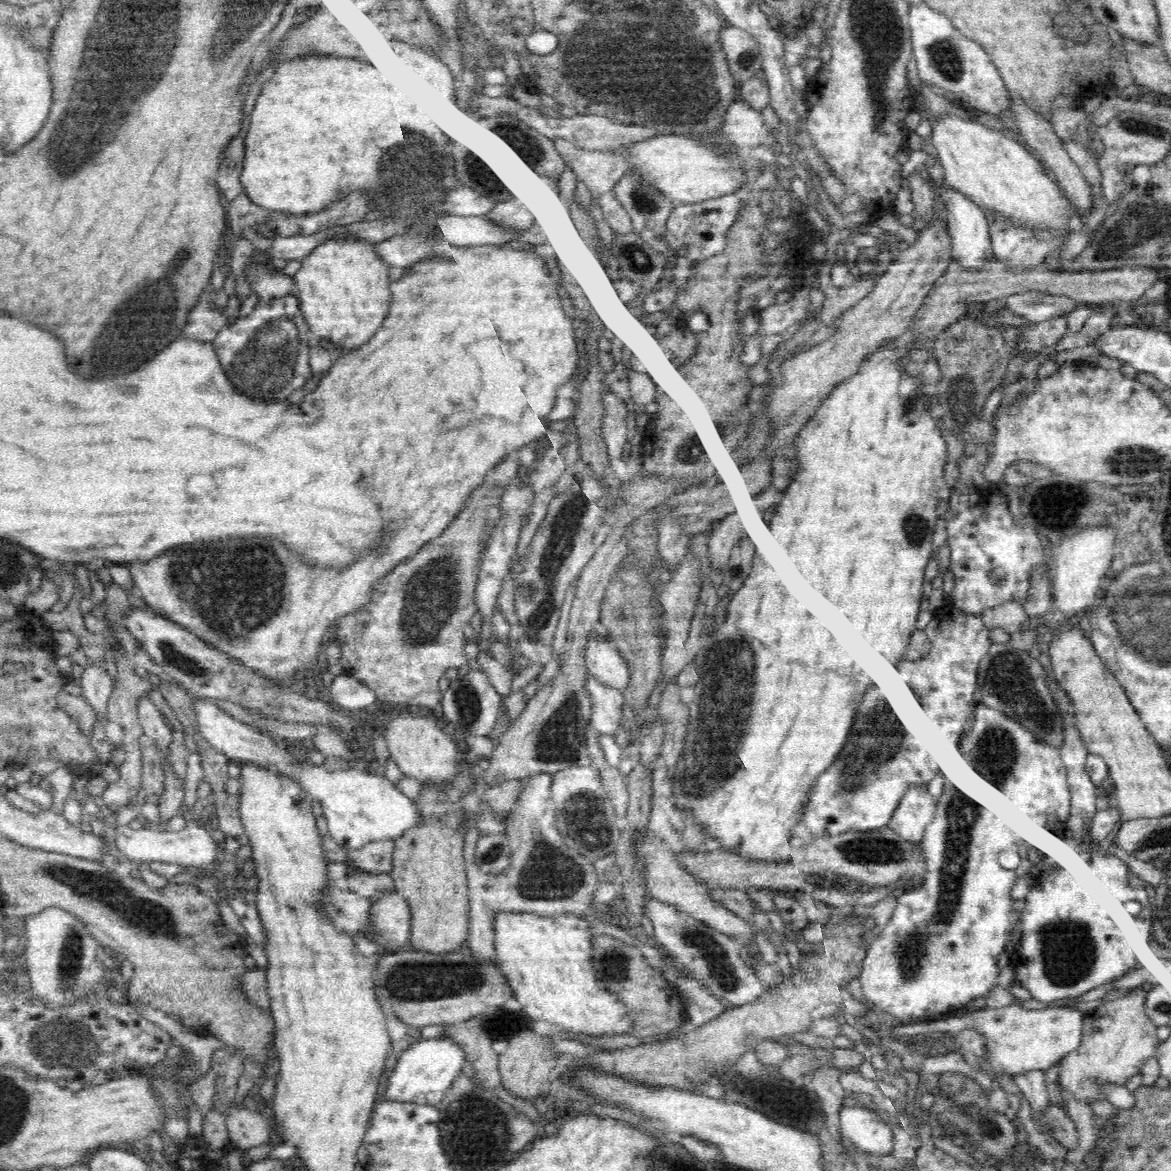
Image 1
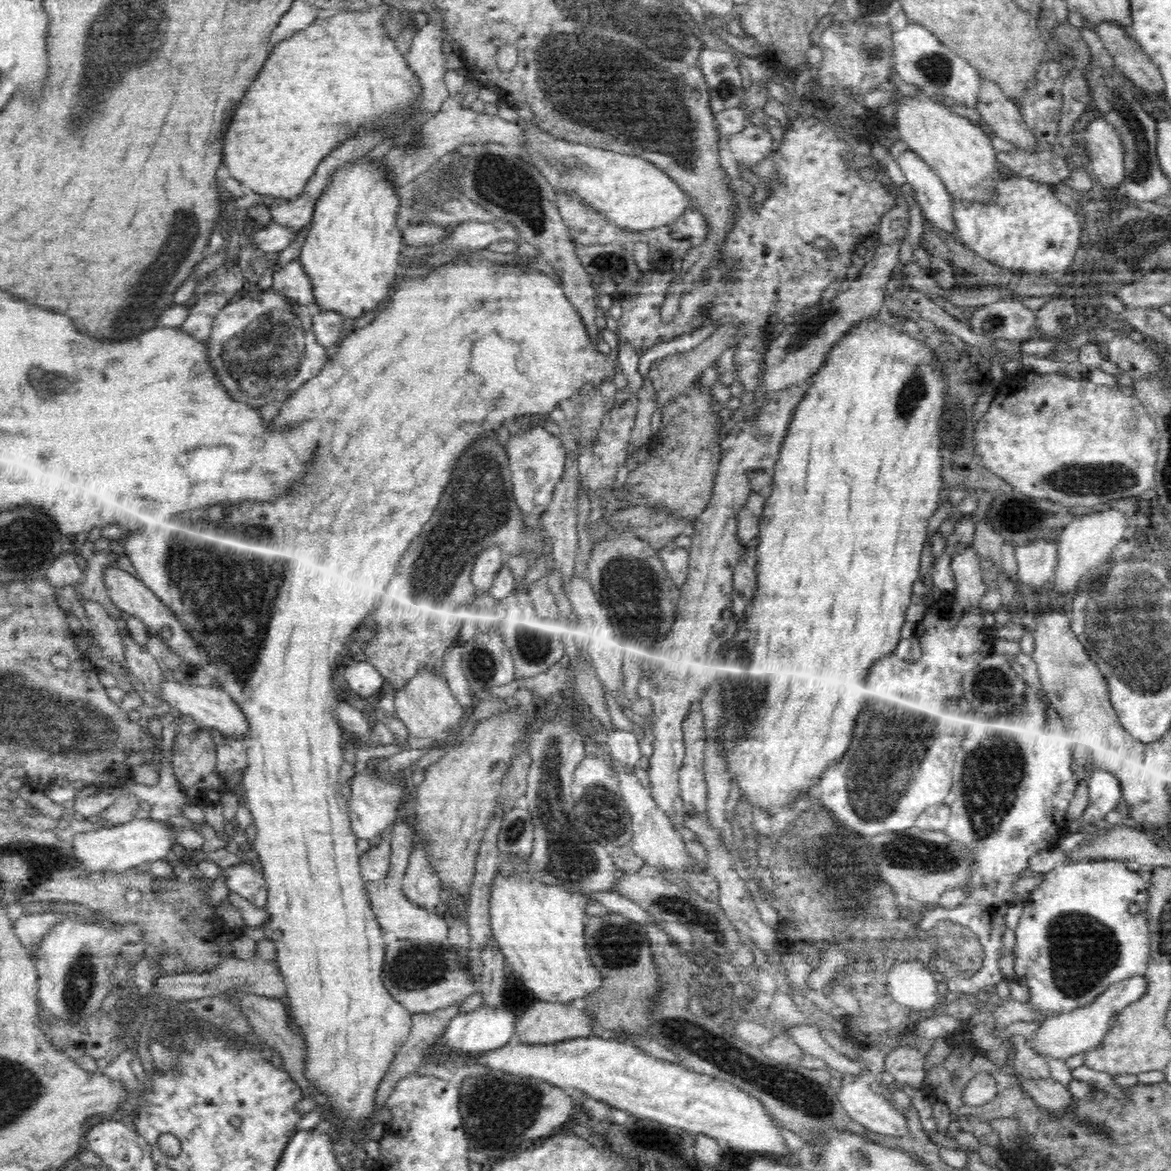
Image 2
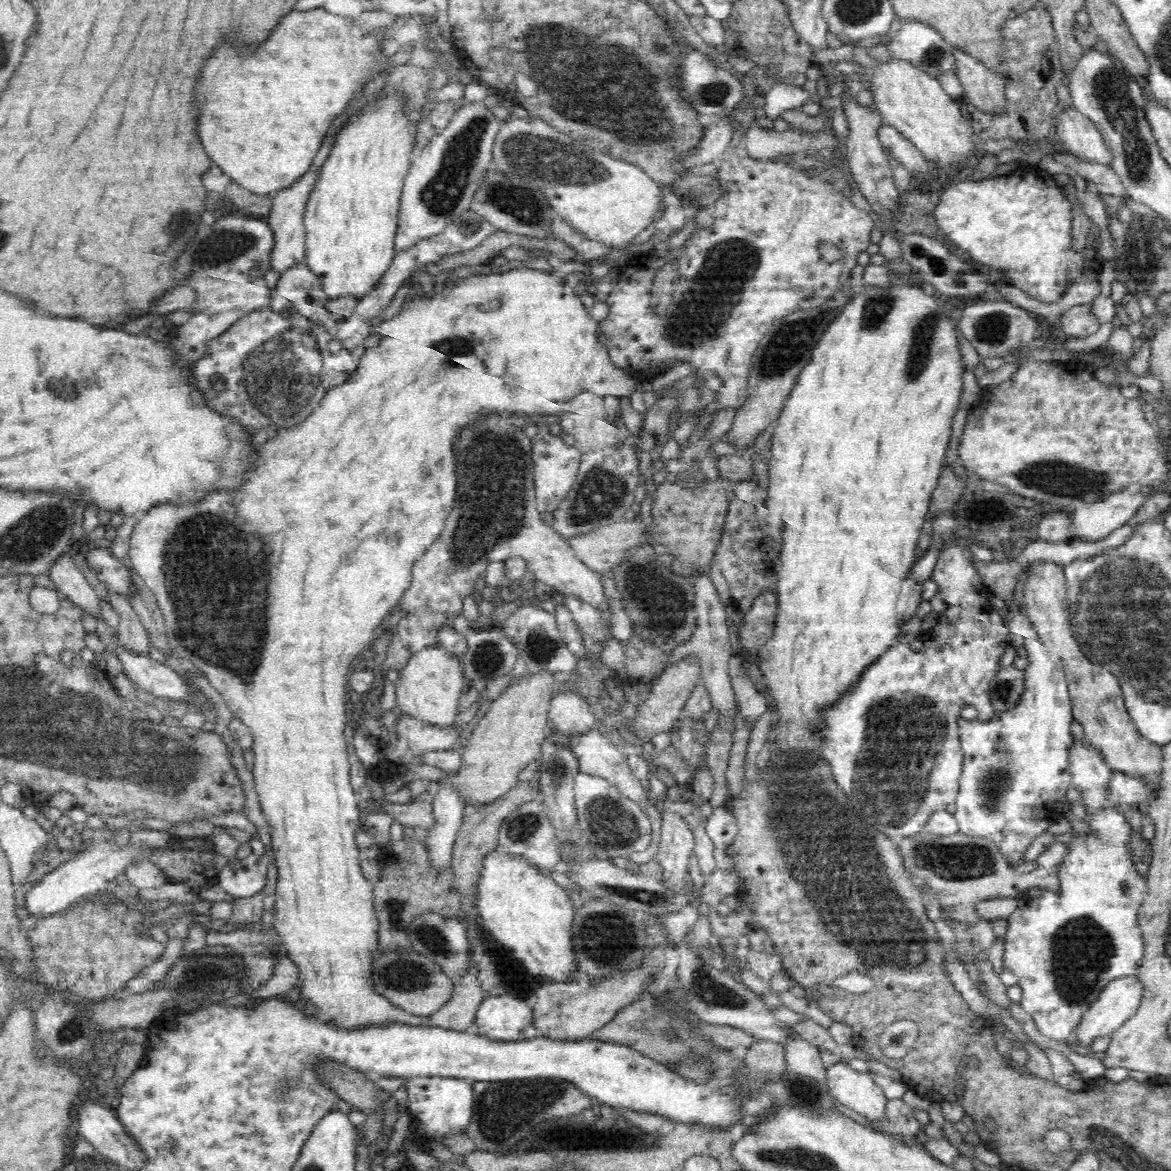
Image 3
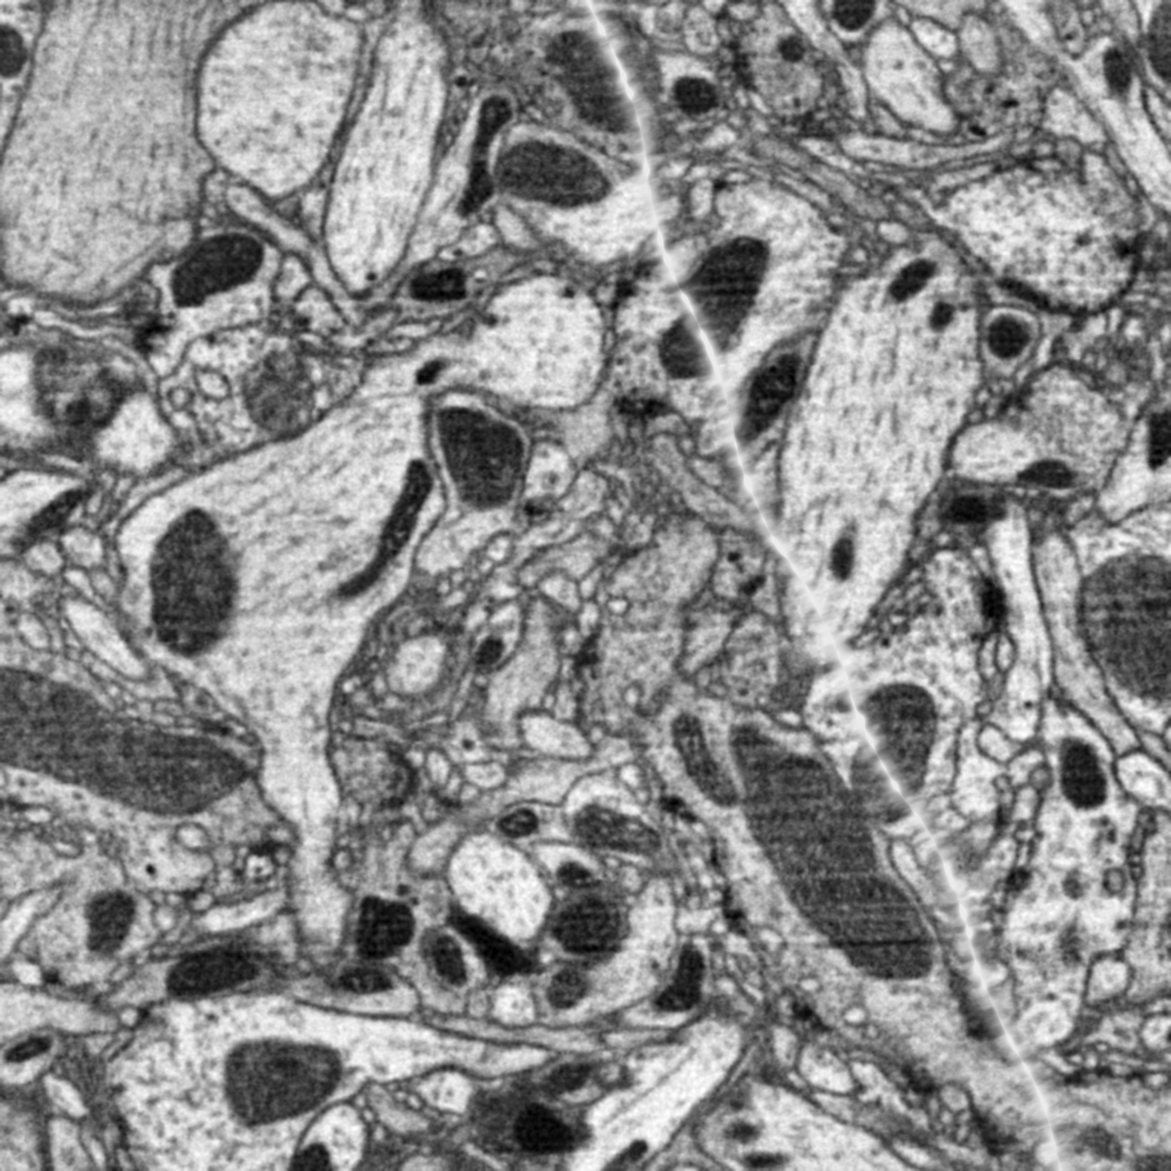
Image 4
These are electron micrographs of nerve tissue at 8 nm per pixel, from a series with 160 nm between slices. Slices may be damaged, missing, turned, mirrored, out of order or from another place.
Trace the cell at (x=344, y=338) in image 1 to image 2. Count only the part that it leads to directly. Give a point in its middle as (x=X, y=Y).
(x=352, y=254)

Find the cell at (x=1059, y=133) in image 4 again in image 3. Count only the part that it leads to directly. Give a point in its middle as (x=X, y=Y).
(x=1073, y=130)

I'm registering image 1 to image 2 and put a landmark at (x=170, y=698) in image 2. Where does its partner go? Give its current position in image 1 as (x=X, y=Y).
(x=159, y=711)

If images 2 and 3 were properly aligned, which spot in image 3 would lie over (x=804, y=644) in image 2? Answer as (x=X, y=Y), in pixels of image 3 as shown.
(x=820, y=650)

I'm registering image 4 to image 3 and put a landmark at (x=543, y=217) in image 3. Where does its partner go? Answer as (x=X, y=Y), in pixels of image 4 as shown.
(x=555, y=226)

